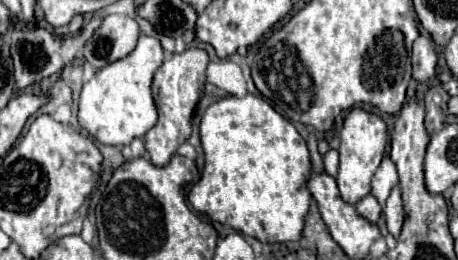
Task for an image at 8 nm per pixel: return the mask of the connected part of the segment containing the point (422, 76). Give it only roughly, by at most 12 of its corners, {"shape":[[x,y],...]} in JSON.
{"shape":[[420,35],[412,49],[412,71],[418,83],[436,73],[434,43]]}

